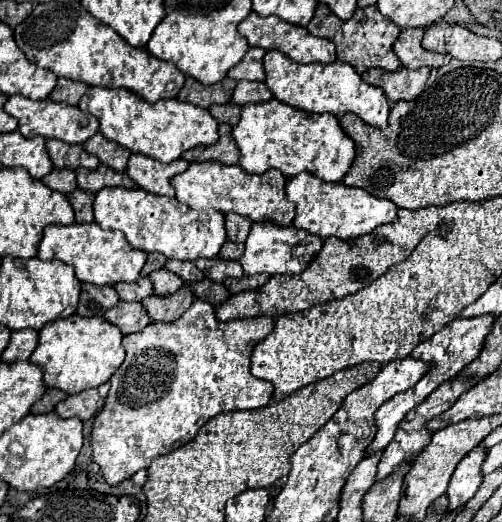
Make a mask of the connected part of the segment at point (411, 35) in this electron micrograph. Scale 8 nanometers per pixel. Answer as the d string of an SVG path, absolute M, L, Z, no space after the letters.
M406 28L400 32L398 40L394 42L394 54L400 58L402 66L416 70L422 66L428 68L440 68L444 64L448 64L452 58L446 54L432 54L428 50L422 48L422 36L424 36L424 28Z

